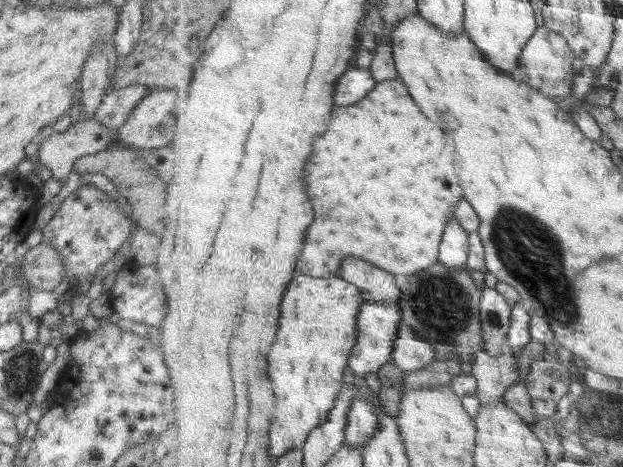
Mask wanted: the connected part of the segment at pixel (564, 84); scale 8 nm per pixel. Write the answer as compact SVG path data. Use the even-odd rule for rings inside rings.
M546 26L540 27L525 49L520 68L515 71L516 76L522 82L526 82L534 90L554 99L568 97L574 89L574 81L577 76L574 73L574 59L578 58L578 55L573 52L569 41L563 37L562 34L558 34L558 32L548 29Z

